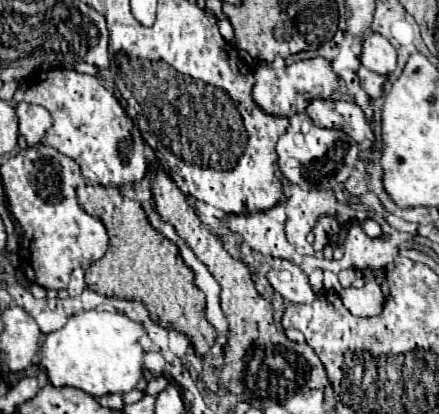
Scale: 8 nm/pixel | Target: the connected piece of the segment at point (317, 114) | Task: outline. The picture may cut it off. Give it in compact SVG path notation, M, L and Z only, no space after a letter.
M315 99L307 107L307 115L319 125L329 129L341 129L357 143L365 139L373 139L373 131L355 103L349 101L333 101L333 99Z

